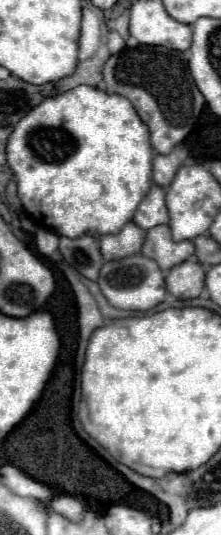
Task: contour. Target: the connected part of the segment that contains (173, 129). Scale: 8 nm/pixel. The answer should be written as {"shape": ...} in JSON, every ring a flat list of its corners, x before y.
{"shape":[[136,45,110,55,104,65,104,81,108,93,122,95,134,105,140,119,148,125,152,147,158,153,170,153,182,143,204,107,204,97,190,75,188,59,182,53,176,53,176,49,162,45]]}

